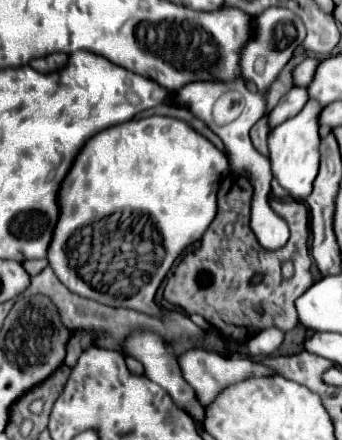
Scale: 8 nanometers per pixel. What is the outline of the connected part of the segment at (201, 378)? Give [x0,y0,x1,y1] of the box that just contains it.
[178,350,274,406]

